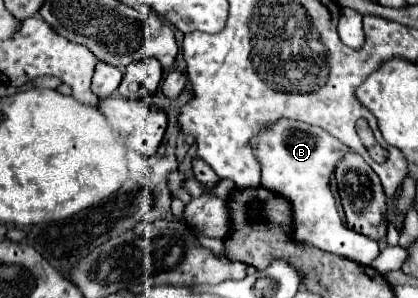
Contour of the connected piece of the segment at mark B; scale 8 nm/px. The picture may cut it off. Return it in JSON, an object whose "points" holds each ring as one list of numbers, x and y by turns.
{"points":[[277,120,273,126,267,126,253,138,251,146,255,148,257,162,261,166,261,186,287,196,295,208,293,238,307,242,319,250,349,258,357,264,369,266,379,256,379,246,375,240,343,228,333,194,329,190,329,174,333,174,339,158,349,152,341,146,337,138,325,134,319,126,309,126,297,120]]}

